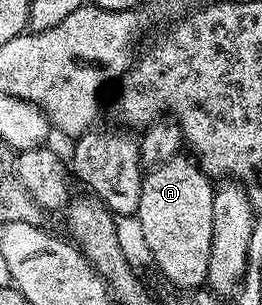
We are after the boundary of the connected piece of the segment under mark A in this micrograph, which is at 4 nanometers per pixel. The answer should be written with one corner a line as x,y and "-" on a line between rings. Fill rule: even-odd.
181,152
144,174
142,196
135,221
140,221
144,246
152,253
158,269
176,288
205,285
210,264
210,244
214,232
213,183
200,171
195,157

